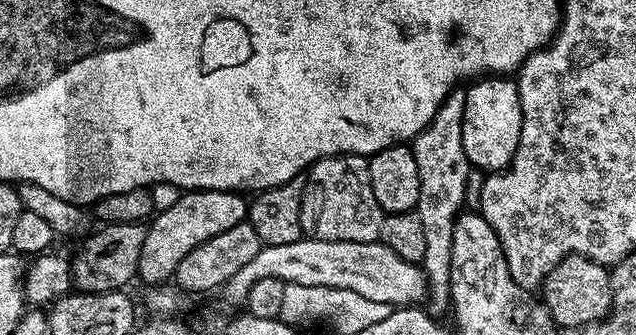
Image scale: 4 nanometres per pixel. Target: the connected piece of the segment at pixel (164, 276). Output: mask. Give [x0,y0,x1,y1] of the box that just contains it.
[138,190,249,288]

